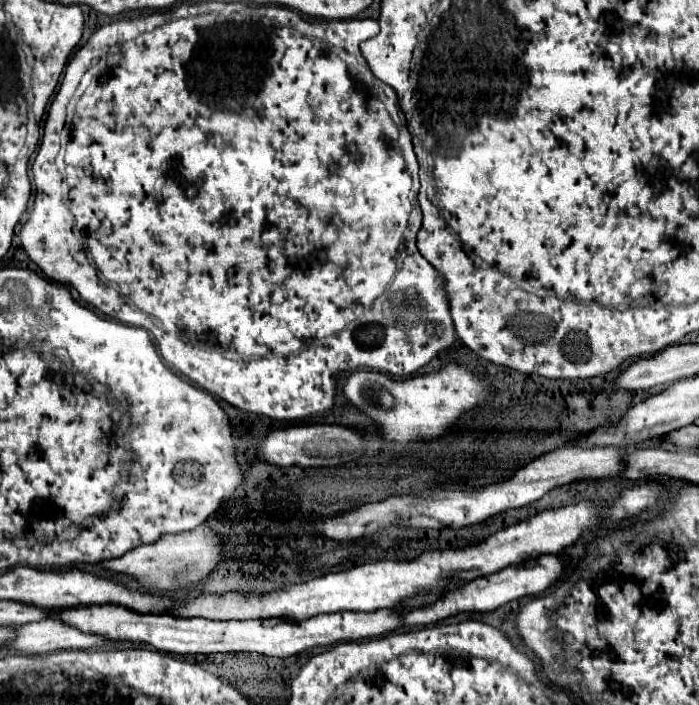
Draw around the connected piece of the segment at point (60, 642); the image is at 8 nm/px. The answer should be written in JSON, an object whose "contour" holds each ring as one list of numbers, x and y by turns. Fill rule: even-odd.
{"contour":[[53,618,23,624,21,628,17,628,17,634,19,634,17,640,9,648,19,650,21,654,49,654,65,648,87,650,87,648,99,648,103,644,113,644,109,638,101,634,93,636]]}

